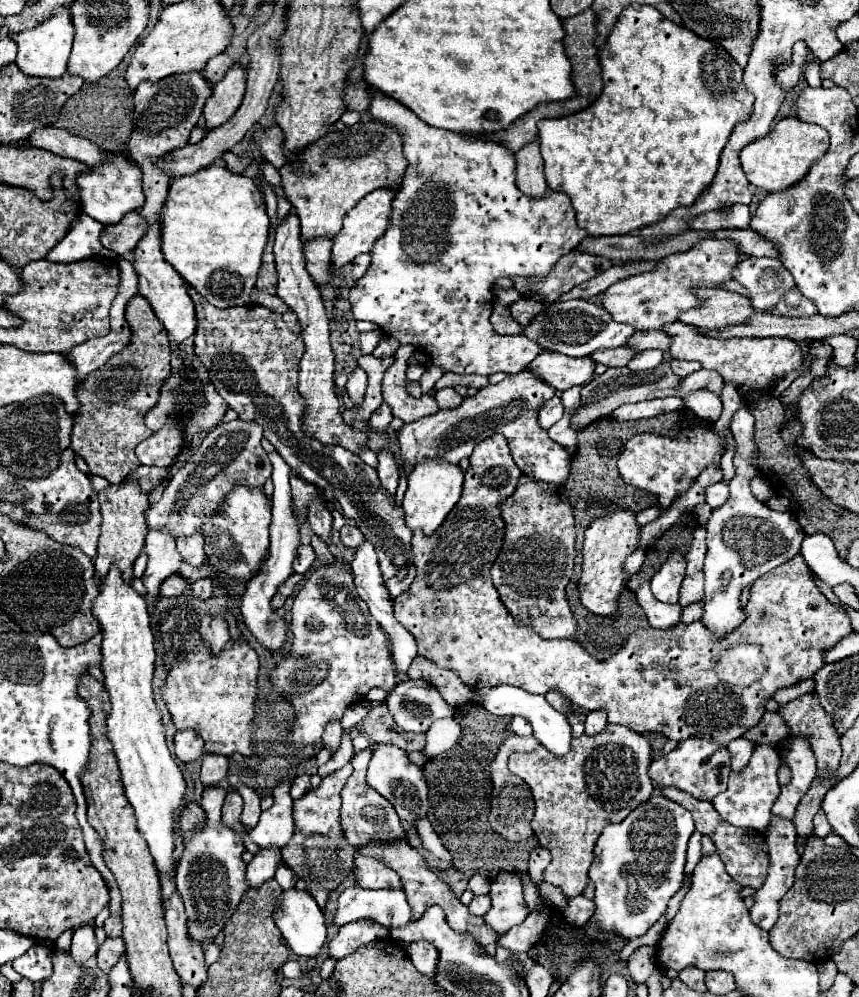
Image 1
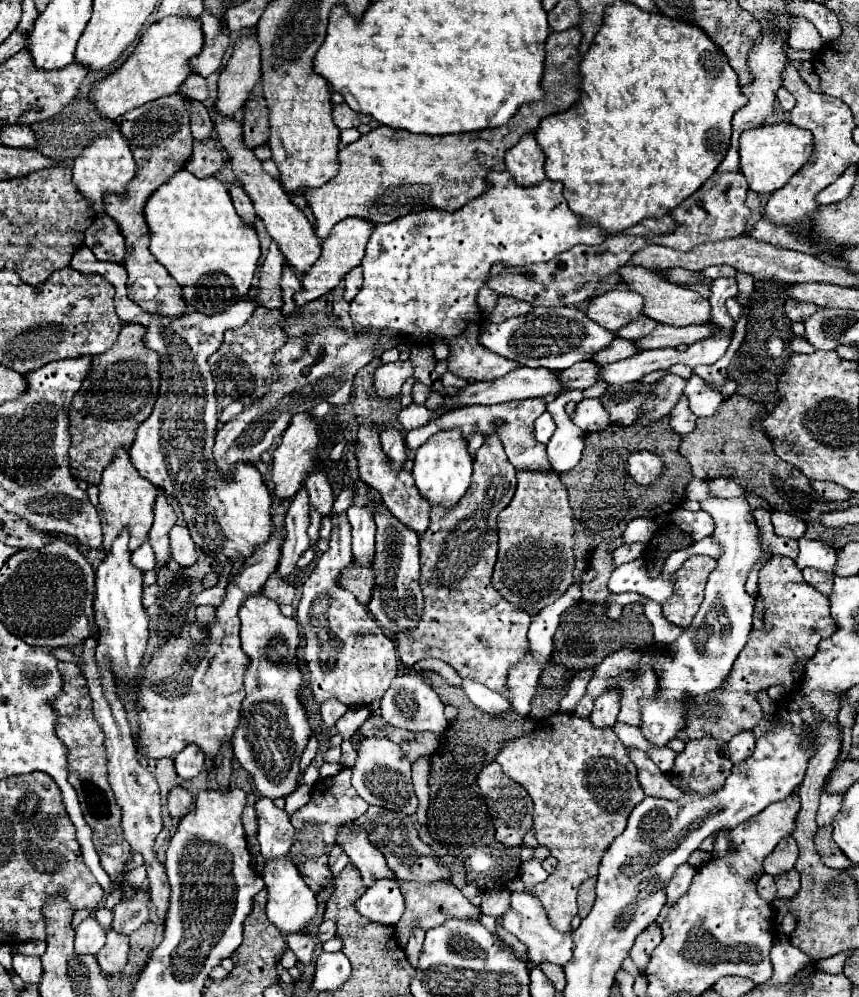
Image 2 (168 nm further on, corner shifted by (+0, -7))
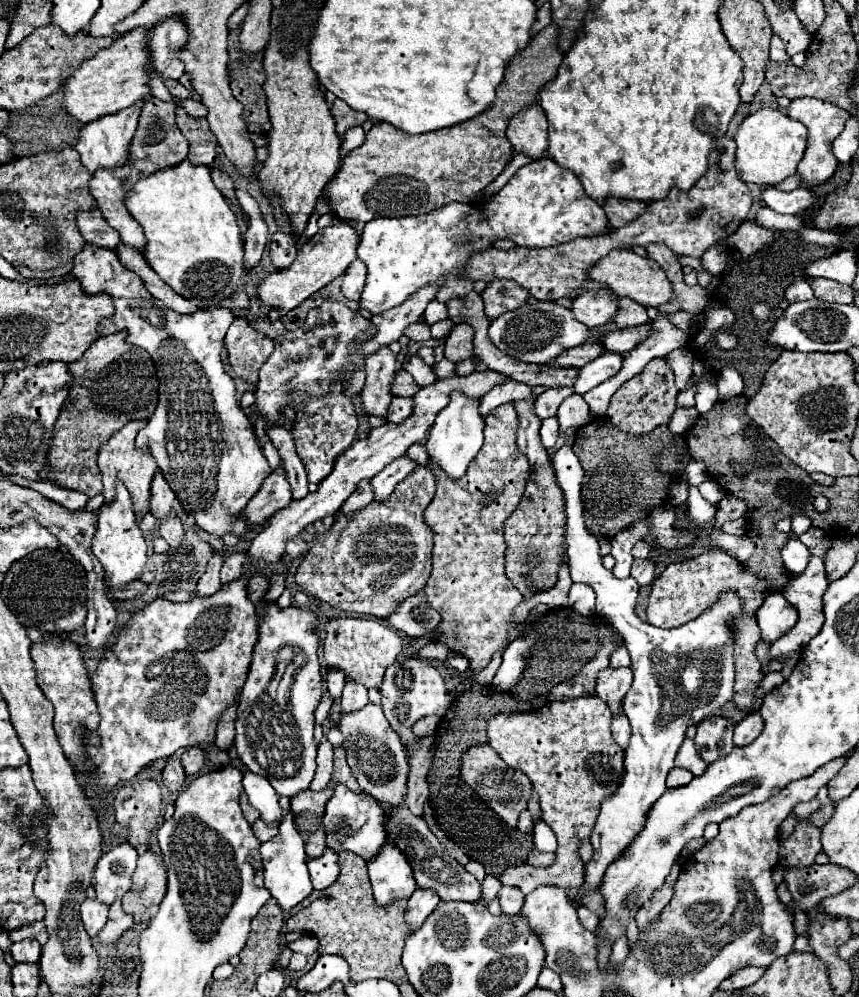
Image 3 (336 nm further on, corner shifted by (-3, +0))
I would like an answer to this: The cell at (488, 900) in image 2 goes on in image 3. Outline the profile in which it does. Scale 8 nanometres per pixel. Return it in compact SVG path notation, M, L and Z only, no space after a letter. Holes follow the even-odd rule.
M501 887L499 891L499 901L501 901L501 909L503 913L519 913L521 911L521 889L515 887Z

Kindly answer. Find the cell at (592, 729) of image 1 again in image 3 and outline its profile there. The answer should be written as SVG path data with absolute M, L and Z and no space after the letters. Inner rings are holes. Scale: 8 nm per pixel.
M607 667L597 673L595 693L607 701L621 701L633 683L633 673L629 667Z

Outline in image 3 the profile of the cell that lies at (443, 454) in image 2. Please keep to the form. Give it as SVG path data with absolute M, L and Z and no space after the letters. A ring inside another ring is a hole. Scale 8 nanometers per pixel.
M455 391L449 397L449 405L437 415L435 425L429 431L427 439L427 455L433 463L437 463L451 479L459 479L465 475L467 465L475 459L483 445L483 427L485 421L479 413L479 401L467 399L467 395Z

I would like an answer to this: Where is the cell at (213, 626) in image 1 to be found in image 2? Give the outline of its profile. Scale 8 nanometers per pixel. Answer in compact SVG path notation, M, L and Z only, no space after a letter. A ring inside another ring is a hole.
M198 606L196 608L196 620L200 626L208 626L208 622L212 622L216 616L216 610L212 606Z

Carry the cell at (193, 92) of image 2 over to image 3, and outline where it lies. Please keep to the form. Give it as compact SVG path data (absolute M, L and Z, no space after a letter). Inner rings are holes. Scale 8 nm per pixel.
M165 79L165 87L169 89L169 93L171 93L175 99L189 99L189 97L191 97L191 91L187 91L179 81Z

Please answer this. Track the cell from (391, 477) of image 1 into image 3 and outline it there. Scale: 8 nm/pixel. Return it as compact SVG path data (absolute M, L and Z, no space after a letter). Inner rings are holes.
M395 397L387 409L387 421L389 423L401 423L411 415L413 399L411 397Z

